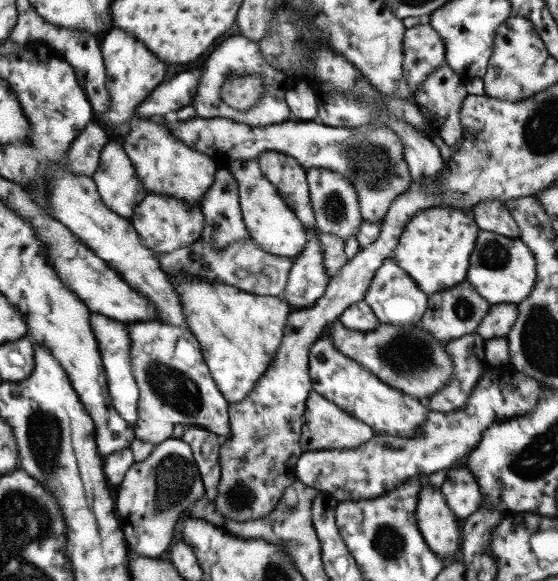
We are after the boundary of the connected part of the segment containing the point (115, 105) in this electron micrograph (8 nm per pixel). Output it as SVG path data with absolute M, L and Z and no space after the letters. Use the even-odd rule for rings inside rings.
M123 30L107 32L105 38L99 42L99 48L106 72L105 88L109 107L105 113L95 115L94 121L103 128L114 128L115 124L130 122L135 118L135 108L143 103L143 99L159 82L163 82L165 66L141 42L131 38L131 34L123 34Z

